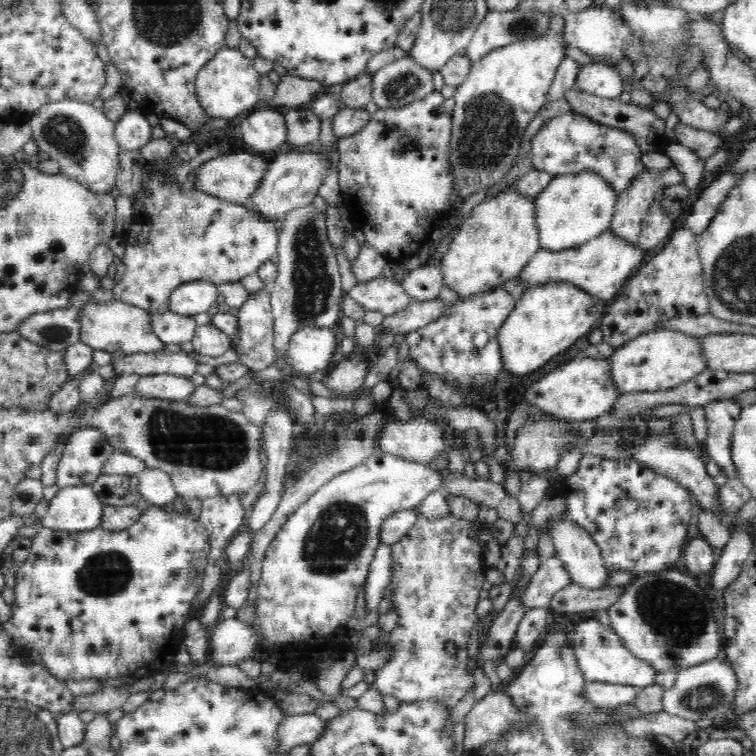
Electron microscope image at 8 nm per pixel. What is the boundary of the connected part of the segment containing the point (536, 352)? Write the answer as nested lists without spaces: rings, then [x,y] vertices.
[[[566,282],[536,285],[528,292],[523,292],[499,330],[503,368],[516,376],[524,376],[544,366],[556,354],[572,347],[580,336],[588,335],[596,320],[604,316],[607,305],[598,297],[585,294]]]

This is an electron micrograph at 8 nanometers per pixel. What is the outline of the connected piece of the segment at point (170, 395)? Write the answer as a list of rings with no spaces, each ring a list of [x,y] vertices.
[[[151,374],[140,377],[135,389],[136,393],[142,397],[186,401],[196,390],[196,386],[190,377],[178,377],[174,374]]]

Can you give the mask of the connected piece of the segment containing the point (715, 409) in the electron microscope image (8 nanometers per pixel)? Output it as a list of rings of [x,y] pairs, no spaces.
[[[732,399],[712,401],[704,405],[707,420],[707,439],[704,442],[706,457],[719,464],[721,474],[728,479],[738,478],[730,452],[734,425],[743,408]]]

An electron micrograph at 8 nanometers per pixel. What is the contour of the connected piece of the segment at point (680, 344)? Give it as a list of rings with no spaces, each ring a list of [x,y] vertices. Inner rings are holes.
[[[668,328],[640,334],[628,344],[616,347],[613,355],[607,358],[612,363],[613,383],[622,393],[649,393],[677,388],[709,368],[708,362],[701,355],[701,346],[698,338]]]

